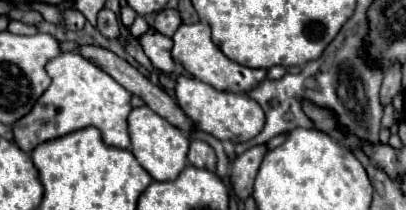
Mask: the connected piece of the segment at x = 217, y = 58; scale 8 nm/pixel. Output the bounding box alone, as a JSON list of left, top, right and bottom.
[172,23,266,93]

